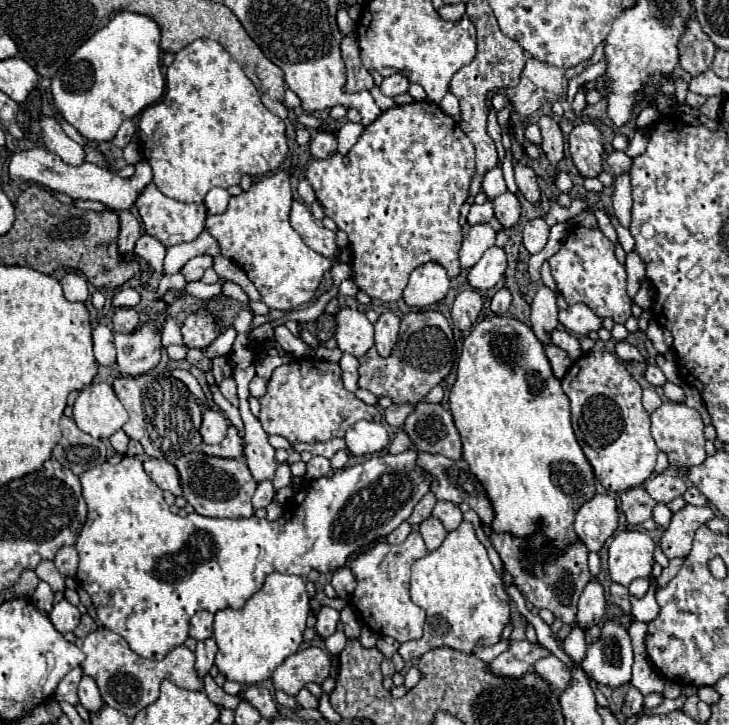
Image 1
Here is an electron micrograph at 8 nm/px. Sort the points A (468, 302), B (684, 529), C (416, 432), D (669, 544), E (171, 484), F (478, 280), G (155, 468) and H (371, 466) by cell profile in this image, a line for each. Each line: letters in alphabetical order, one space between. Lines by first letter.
A
B D
C
E G
F
H

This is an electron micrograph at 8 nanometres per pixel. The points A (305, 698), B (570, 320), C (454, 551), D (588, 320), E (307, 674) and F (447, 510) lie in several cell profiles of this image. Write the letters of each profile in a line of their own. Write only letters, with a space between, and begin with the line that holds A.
A
B D
C
E
F

